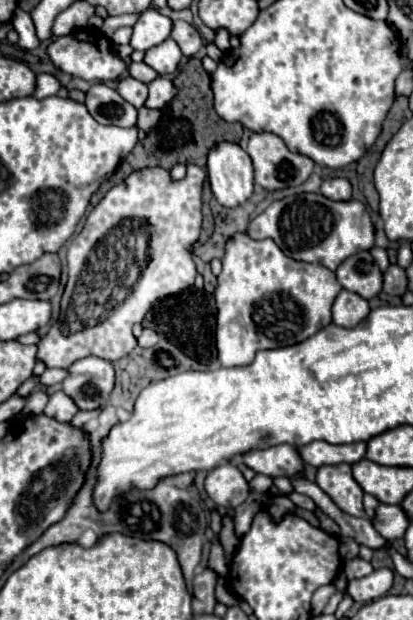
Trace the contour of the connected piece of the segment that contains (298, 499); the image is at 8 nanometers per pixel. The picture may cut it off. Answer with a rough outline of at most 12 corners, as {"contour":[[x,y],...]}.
{"contour":[[293,492],[286,495],[299,508],[312,512],[315,503],[308,496]]}

